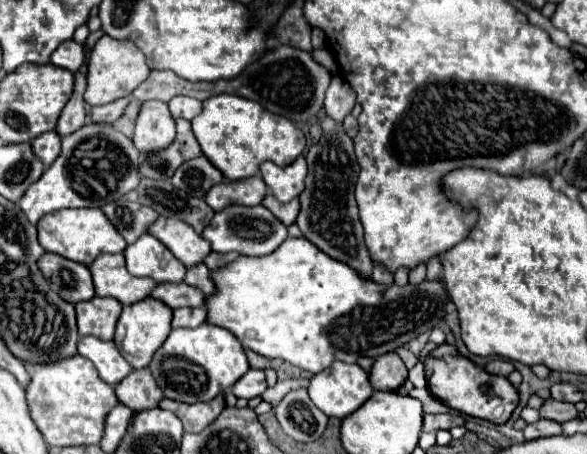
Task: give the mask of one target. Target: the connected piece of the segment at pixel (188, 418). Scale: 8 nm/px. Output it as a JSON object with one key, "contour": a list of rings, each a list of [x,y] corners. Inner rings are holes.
{"contour":[[[220,393],[220,395],[216,395],[216,399],[212,399],[208,403],[186,405],[186,403],[178,403],[172,399],[162,399],[162,403],[158,407],[176,413],[178,419],[184,423],[184,431],[198,433],[220,415],[220,411],[226,407],[226,403],[224,403],[224,393]]]}

